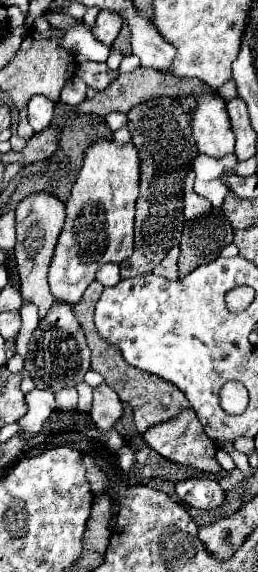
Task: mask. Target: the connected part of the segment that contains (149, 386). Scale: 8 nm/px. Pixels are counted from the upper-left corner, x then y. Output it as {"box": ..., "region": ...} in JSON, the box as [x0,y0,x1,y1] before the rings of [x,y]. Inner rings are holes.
{"box":[73,281,191,433],"region":[[[99,281],[91,283],[87,287],[83,299],[77,303],[77,307],[73,307],[73,311],[75,311],[75,317],[83,325],[85,335],[87,335],[87,343],[89,343],[89,349],[91,349],[91,369],[101,373],[105,377],[105,383],[119,395],[119,399],[133,407],[137,431],[145,433],[149,427],[153,427],[157,423],[165,423],[169,419],[175,419],[175,415],[179,415],[183,409],[191,409],[191,407],[189,407],[189,401],[185,399],[185,395],[173,383],[169,383],[169,381],[165,381],[161,377],[155,377],[155,375],[151,375],[147,371],[129,367],[121,359],[121,351],[117,351],[117,347],[109,347],[109,343],[105,343],[105,339],[101,339],[97,335],[97,327],[93,323],[93,311],[95,311],[95,303],[101,297],[103,289],[105,287]]]}

